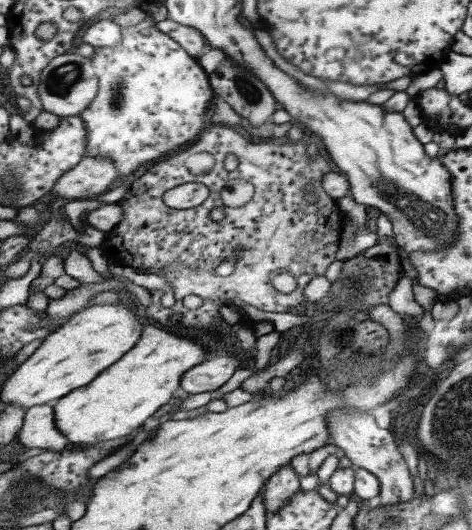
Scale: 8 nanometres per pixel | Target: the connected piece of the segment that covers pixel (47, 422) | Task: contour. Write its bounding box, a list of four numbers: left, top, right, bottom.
[16,403,69,450]

